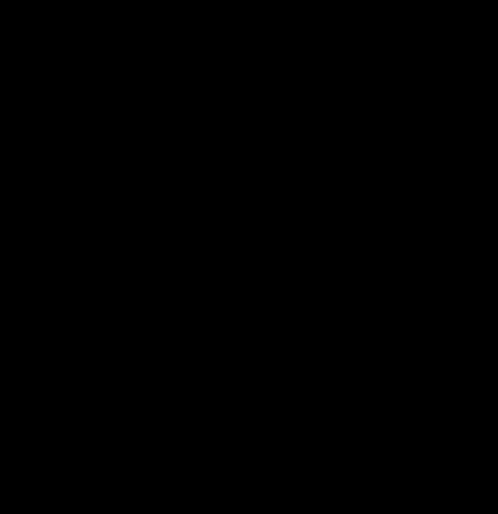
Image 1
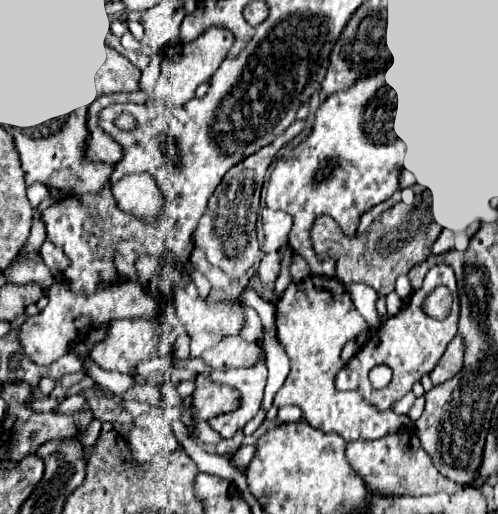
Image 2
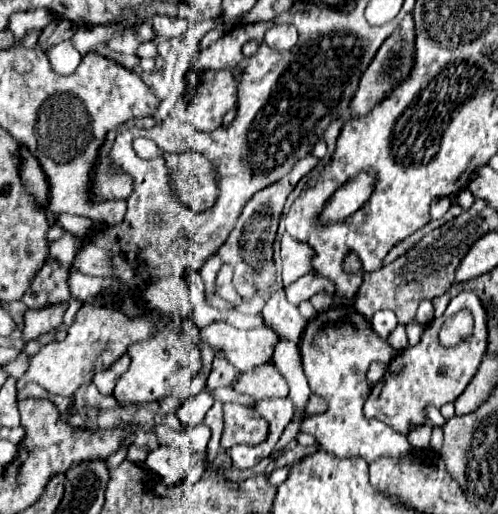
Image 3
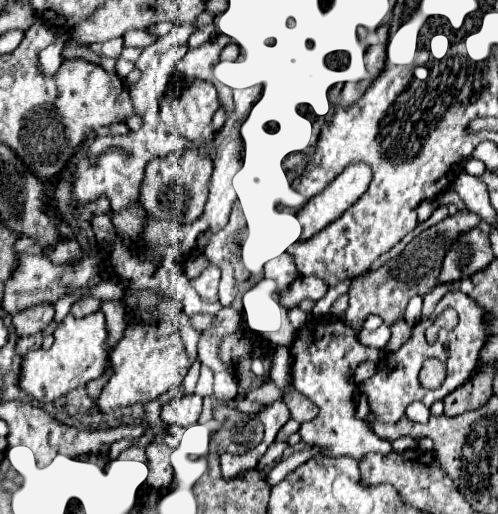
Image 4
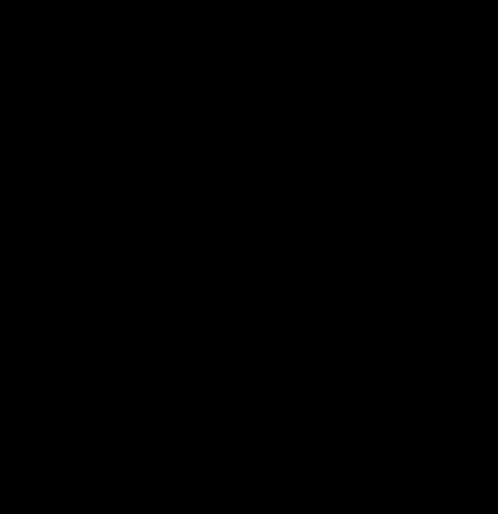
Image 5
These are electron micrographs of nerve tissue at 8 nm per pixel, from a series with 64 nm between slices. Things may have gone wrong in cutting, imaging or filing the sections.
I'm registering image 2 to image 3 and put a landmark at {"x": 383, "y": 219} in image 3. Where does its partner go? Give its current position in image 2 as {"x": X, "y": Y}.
{"x": 360, "y": 192}

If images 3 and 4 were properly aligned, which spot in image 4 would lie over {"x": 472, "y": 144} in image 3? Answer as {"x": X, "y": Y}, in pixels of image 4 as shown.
{"x": 455, "y": 143}

